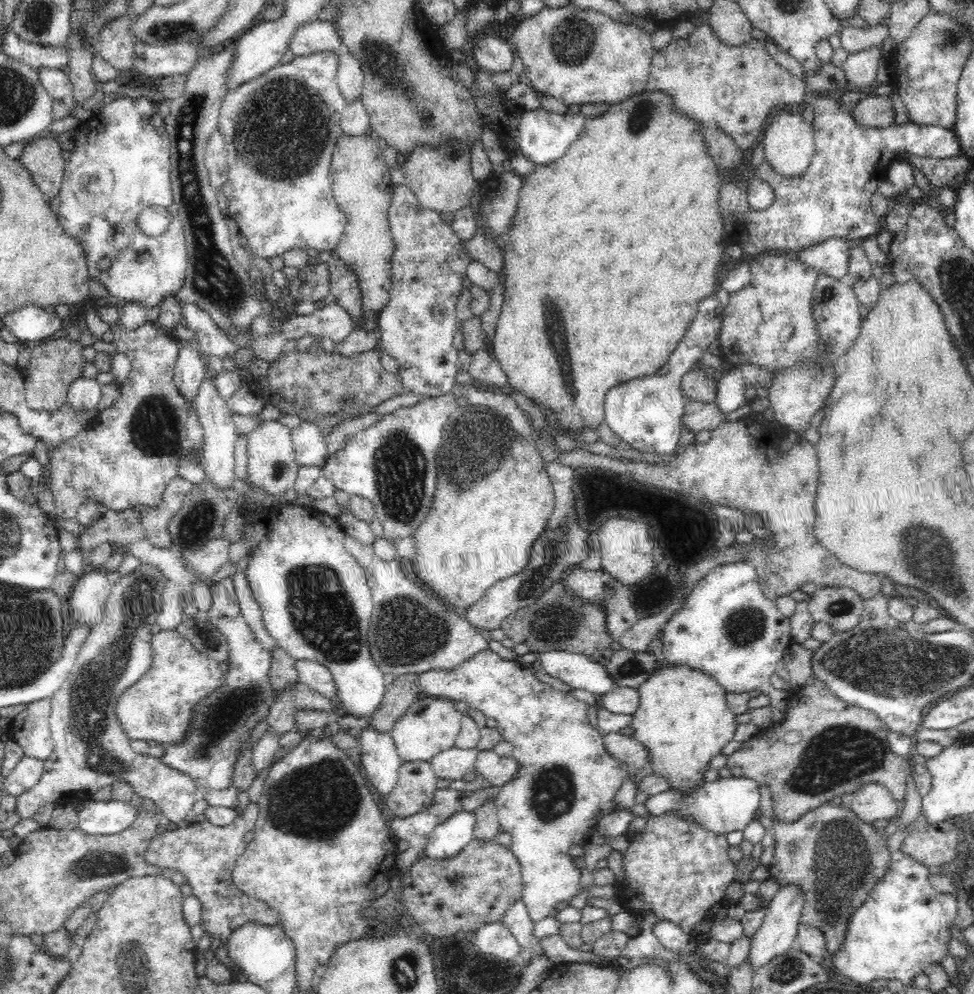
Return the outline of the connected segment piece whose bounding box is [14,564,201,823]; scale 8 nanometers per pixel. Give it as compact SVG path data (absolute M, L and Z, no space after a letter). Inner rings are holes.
M141 564L132 574L122 576L120 582L111 586L109 598L104 602L104 616L90 629L69 677L51 697L52 710L49 723L51 724L53 751L46 760L43 760L43 773L40 780L30 790L17 796L14 809L22 820L32 820L34 814L50 802L54 802L57 806L90 799L95 792L103 789L104 786L111 785L116 780L130 783L140 798L151 800L153 806L158 807L158 813L165 815L170 822L178 823L192 814L192 806L201 797L192 777L164 764L158 757L136 753L130 747L132 740L121 728L115 713L119 696L138 682L152 666L150 629L154 622L150 620L150 612L152 612L150 608L152 608L152 600L154 600L156 610L161 608L166 586L167 578L159 571L159 568L149 564ZM138 604L142 608L144 618L138 618Z

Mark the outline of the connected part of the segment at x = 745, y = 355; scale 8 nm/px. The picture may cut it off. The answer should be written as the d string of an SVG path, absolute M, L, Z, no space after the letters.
M760 254L748 259L748 262L751 266L748 286L731 294L729 303L722 310L723 321L718 335L720 357L733 367L755 364L769 373L772 370L780 371L780 366L792 367L792 362L808 363L808 358L816 358L820 342L816 342L816 326L812 326L812 290L821 274L802 263L796 255Z

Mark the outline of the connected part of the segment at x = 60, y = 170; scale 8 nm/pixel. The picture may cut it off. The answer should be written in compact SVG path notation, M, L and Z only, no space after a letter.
M45 133L28 143L20 153L19 162L32 175L32 180L46 201L57 198L64 178L64 158L58 137Z

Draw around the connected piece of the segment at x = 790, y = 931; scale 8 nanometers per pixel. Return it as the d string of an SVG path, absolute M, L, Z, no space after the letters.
M789 885L788 887L780 887L780 891L774 896L772 902L767 907L764 907L766 910L764 922L751 936L752 940L747 957L747 961L755 974L760 966L768 964L774 957L784 954L786 950L790 950L795 946L795 938L801 923L800 918L804 902L804 892L800 890L800 887Z

